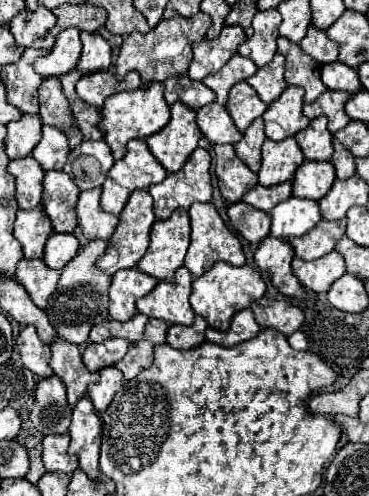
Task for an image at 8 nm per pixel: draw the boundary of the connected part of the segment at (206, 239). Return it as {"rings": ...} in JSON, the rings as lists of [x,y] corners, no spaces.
{"rings":[[[193,203],[189,207],[189,217],[191,217],[191,243],[189,243],[189,249],[185,255],[185,267],[195,277],[201,277],[217,261],[225,261],[225,263],[235,265],[235,267],[245,263],[245,255],[243,255],[239,239],[225,227],[225,223],[223,223],[223,219],[217,213],[213,203]]]}

